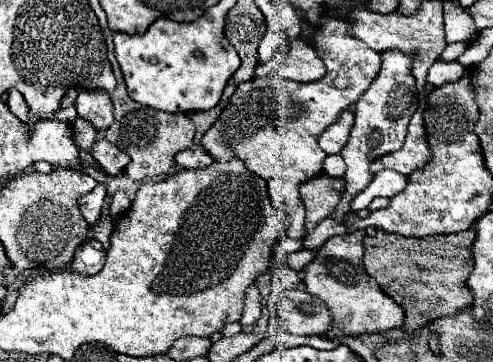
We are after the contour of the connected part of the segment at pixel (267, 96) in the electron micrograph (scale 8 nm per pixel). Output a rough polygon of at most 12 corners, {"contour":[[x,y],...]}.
{"contour":[[329,18],[321,80],[239,84],[201,140],[265,178],[305,234],[299,184],[321,174],[319,134],[359,100],[381,56]]}

